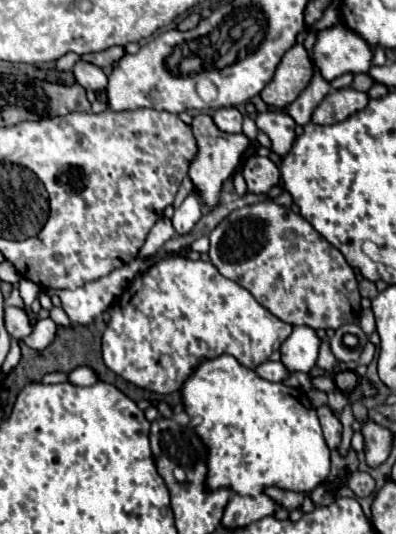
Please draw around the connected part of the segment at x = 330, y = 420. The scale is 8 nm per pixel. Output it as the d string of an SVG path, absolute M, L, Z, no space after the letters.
M325 405L321 409L317 409L319 413L319 421L321 421L321 427L323 427L323 437L329 445L329 449L337 449L339 443L341 443L341 421L331 413L331 409Z

